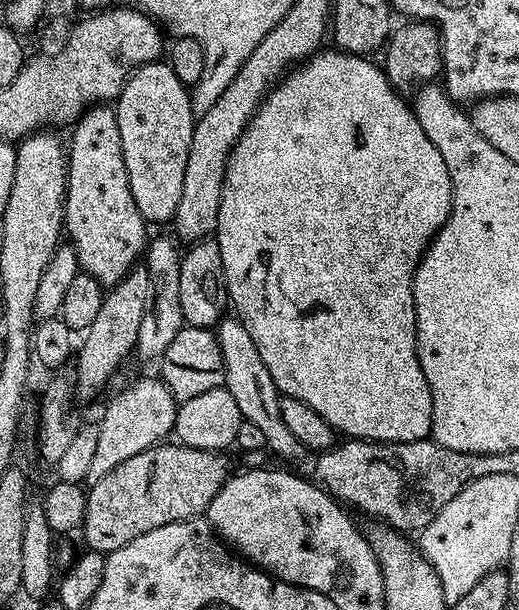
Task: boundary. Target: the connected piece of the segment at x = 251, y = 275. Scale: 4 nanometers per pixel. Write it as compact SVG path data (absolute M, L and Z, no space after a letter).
M325 48L305 59L296 68L290 69L282 77L279 84L274 85L265 96L265 101L257 109L249 127L242 132L239 140L234 144L233 150L227 160L227 172L223 180L223 196L219 200L219 224L215 235L219 244L219 256L223 260L223 272L225 273L225 287L229 290L229 301L236 317L240 318L243 328L247 328L247 333L251 335L251 340L255 340L255 348L259 348L259 357L263 359L263 364L267 364L267 372L271 372L271 380L275 380L278 391L286 398L303 400L307 408L315 408L327 424L338 434L349 440L360 440L362 442L414 442L429 438L433 425L431 424L431 388L423 376L423 368L419 364L417 355L417 325L415 324L415 300L413 299L413 277L417 271L417 265L420 264L422 256L425 255L425 249L429 247L433 237L436 236L447 224L451 204L453 203L453 189L451 188L451 176L447 172L447 164L443 164L443 156L439 156L439 148L427 140L427 132L419 128L419 120L415 120L412 105L399 93L396 86L389 83L389 77L385 75L384 69L377 66L368 57L360 54L346 54L344 50L336 48Z

